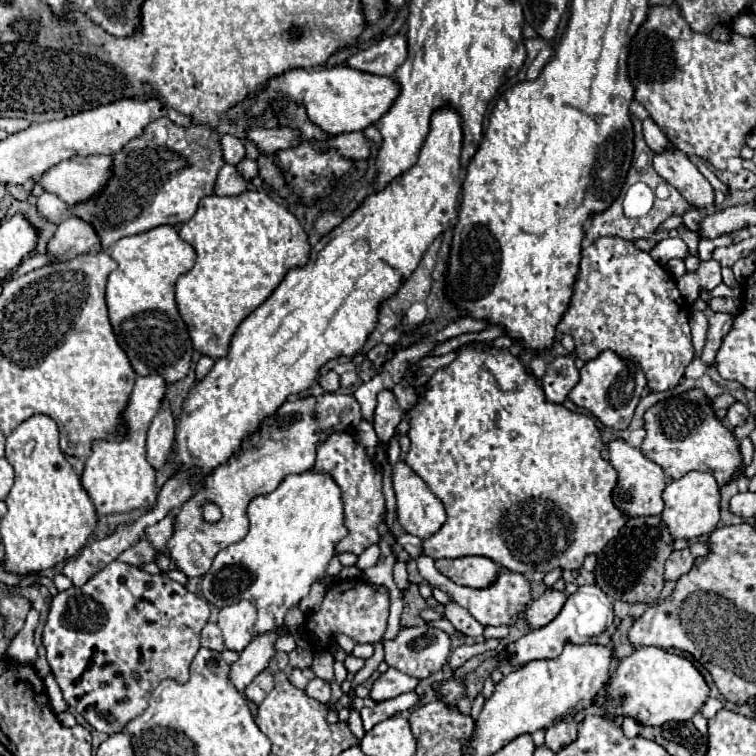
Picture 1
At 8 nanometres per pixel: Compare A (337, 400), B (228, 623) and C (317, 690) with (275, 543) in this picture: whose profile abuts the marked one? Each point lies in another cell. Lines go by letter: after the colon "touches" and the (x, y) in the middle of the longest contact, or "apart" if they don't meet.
A: touches (248, 519)
B: touches (251, 603)
C: apart

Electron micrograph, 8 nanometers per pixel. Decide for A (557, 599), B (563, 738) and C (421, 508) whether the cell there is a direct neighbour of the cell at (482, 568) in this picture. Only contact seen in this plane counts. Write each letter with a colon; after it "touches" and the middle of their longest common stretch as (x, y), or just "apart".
A: apart
B: apart
C: apart

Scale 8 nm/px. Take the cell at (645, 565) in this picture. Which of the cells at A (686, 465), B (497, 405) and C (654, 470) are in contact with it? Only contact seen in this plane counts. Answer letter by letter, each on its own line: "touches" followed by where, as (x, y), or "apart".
A: apart
B: touches (614, 537)
C: touches (643, 515)

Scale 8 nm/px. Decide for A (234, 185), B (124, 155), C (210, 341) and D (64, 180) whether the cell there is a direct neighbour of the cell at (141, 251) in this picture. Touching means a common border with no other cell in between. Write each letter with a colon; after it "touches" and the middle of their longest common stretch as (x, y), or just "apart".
A: apart
B: touches (141, 232)
C: touches (175, 284)
D: apart

